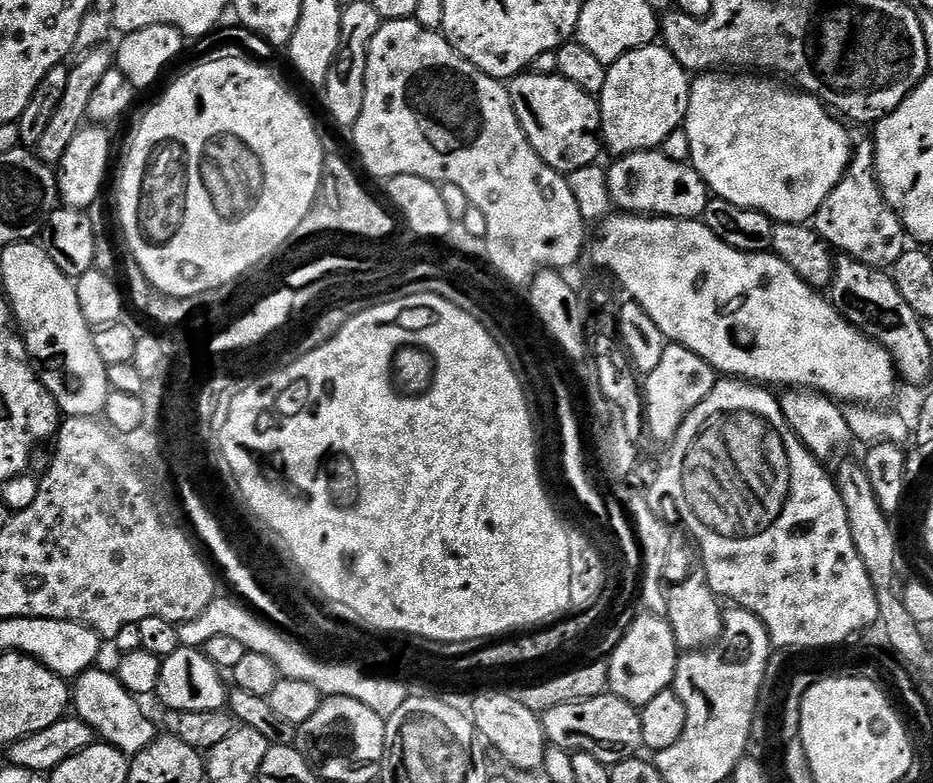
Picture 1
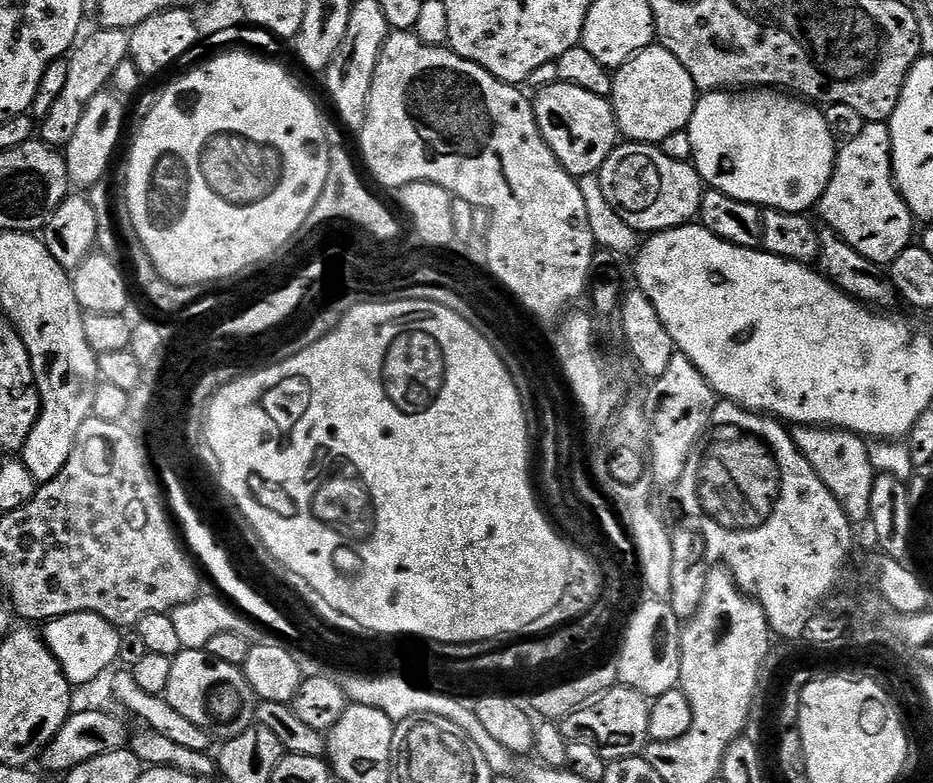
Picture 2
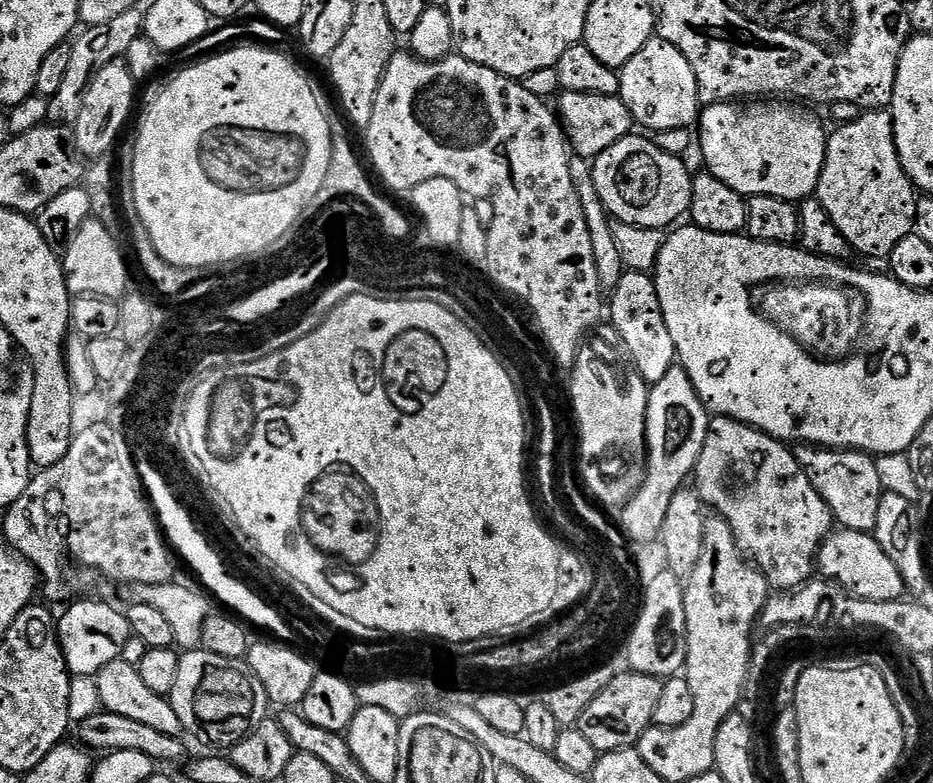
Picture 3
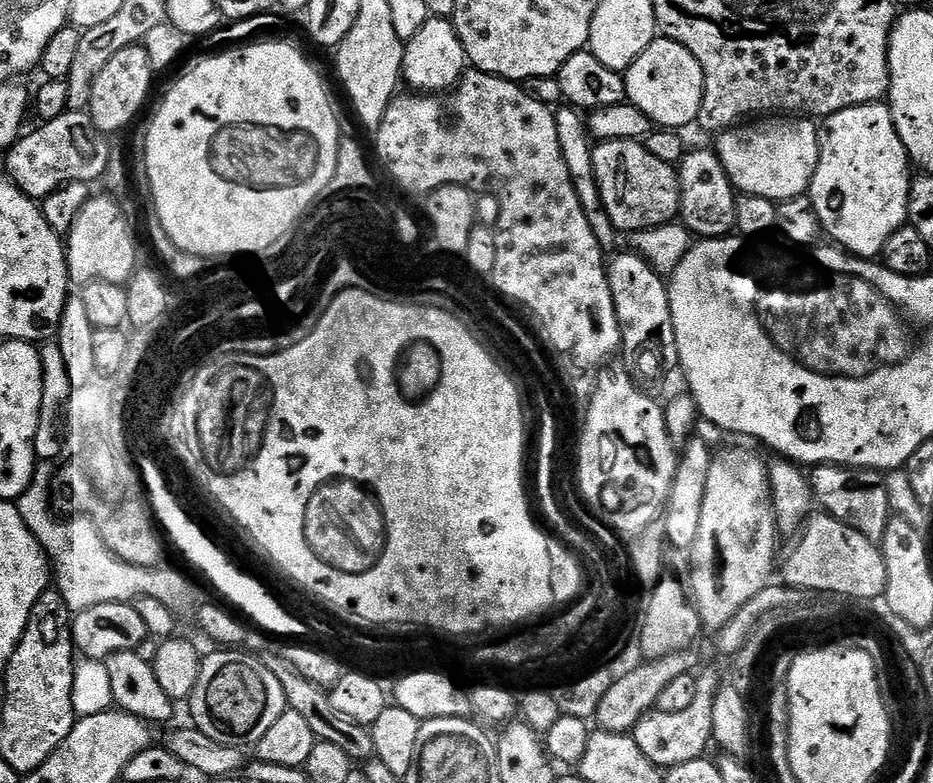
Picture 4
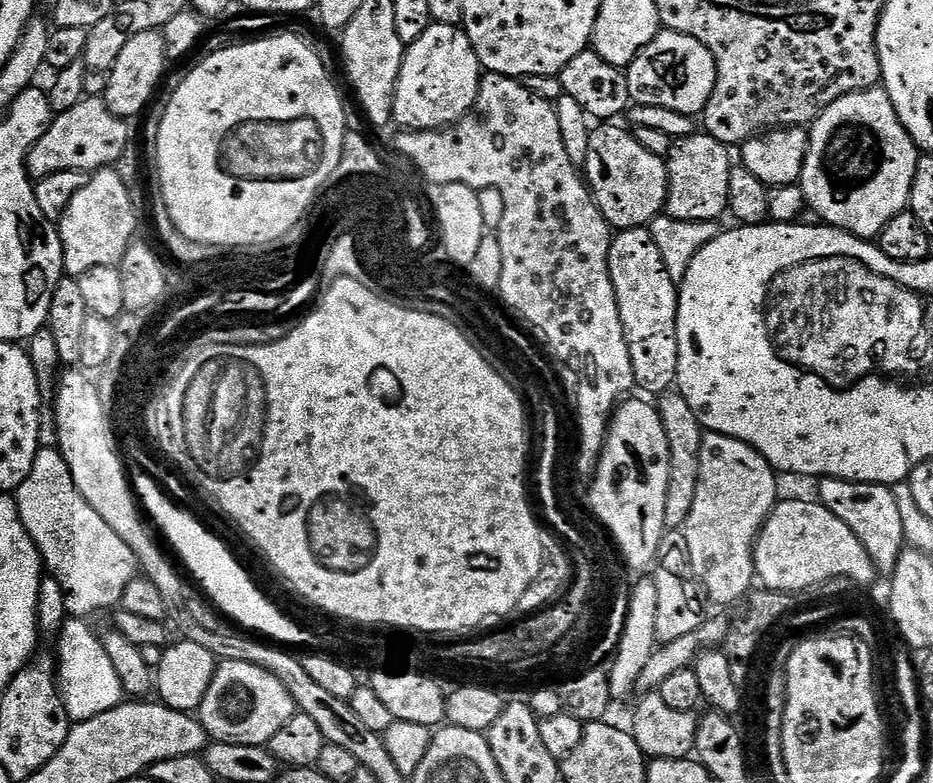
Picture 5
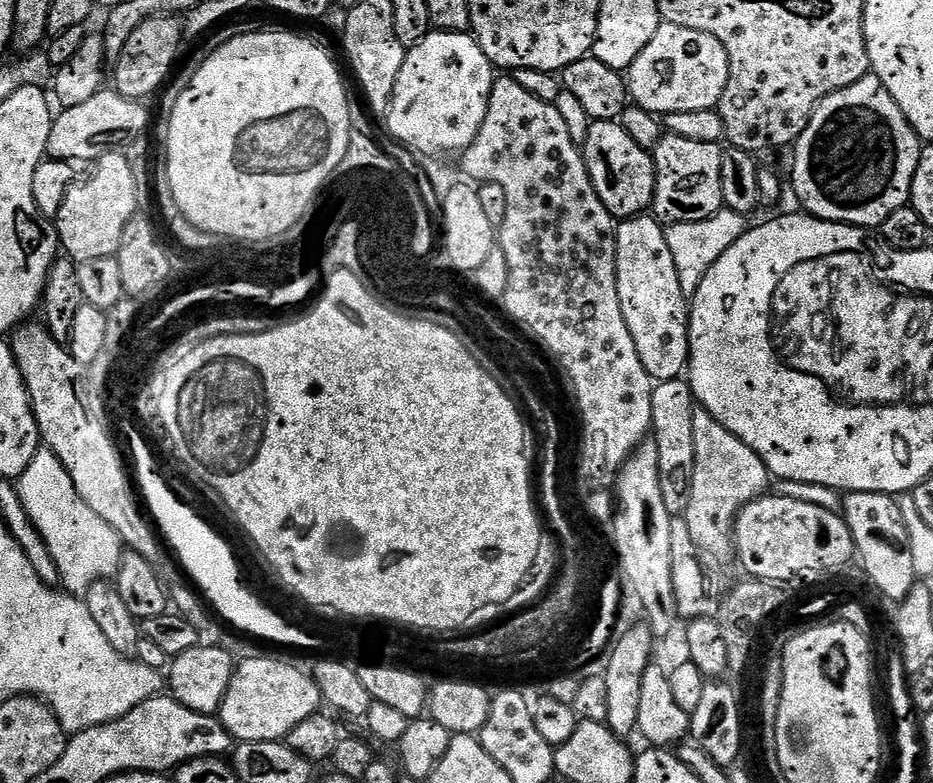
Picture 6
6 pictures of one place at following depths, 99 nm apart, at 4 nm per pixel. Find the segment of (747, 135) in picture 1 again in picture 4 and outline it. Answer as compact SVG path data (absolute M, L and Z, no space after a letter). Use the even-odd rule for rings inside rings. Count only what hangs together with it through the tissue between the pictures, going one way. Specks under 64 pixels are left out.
M776 118L773 120L776 121L773 124L766 125L764 128L766 135L773 136L776 139L773 144L752 144L749 146L748 152L735 152L731 144L731 135L733 133L725 130L715 137L716 145L714 145L714 151L720 157L726 174L740 192L758 194L762 198L770 198L779 202L781 200L789 200L795 196L805 195L811 189L814 164L814 128L812 132L813 121L808 118Z

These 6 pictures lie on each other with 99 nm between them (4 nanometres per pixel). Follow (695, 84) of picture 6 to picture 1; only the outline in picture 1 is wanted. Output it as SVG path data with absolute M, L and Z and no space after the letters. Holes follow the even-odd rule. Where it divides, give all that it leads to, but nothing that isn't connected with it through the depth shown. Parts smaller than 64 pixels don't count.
M653 42L615 60L613 64L608 65L606 86L602 86L598 97L603 147L607 151L609 148L613 152L611 155L616 158L631 152L659 149L666 142L666 138L683 125L691 88L689 73L676 61L674 54L670 54L670 50L659 43Z

